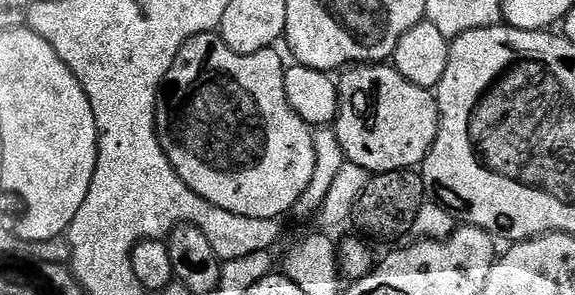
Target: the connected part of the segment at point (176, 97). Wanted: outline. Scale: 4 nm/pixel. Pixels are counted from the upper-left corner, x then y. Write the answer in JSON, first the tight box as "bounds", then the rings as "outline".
{"bounds":[156,33,316,220],"outline":[[[217,33],[198,34],[195,38],[190,38],[180,48],[172,68],[168,72],[165,82],[162,84],[160,97],[158,99],[158,111],[156,120],[158,121],[158,139],[180,180],[196,192],[208,204],[216,208],[224,208],[224,212],[236,212],[236,216],[252,216],[256,220],[268,220],[269,218],[281,219],[282,214],[286,214],[291,209],[297,207],[300,196],[304,196],[304,188],[312,184],[312,172],[316,172],[316,148],[314,147],[314,130],[292,112],[292,104],[288,104],[288,95],[284,93],[284,76],[286,66],[282,58],[277,54],[277,49],[261,50],[255,54],[237,54],[224,44],[224,40]]]}

